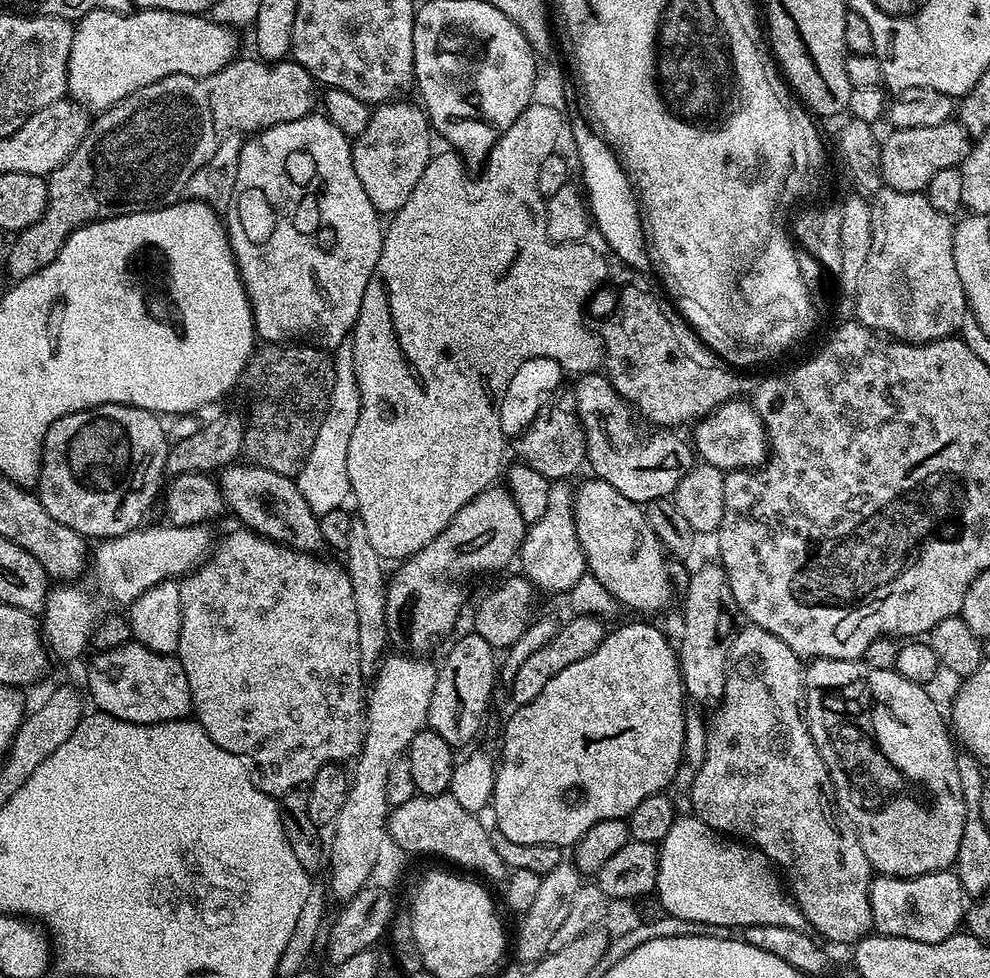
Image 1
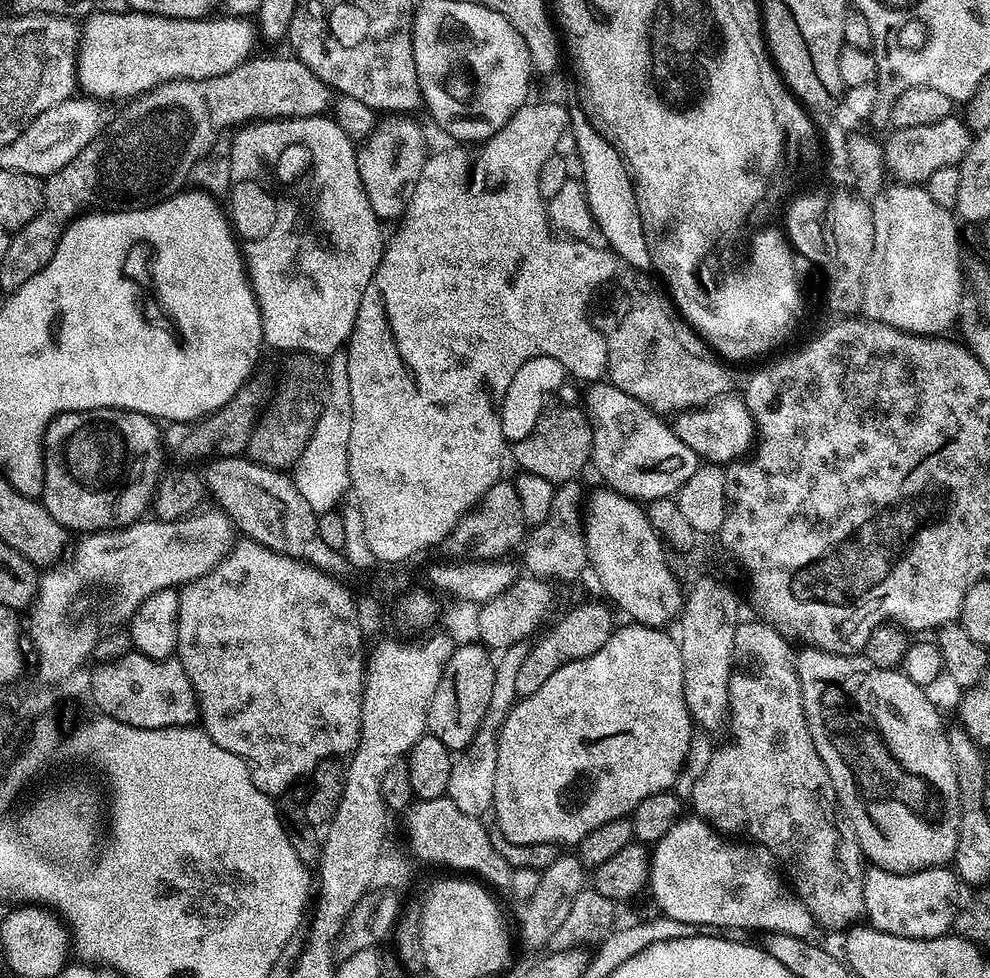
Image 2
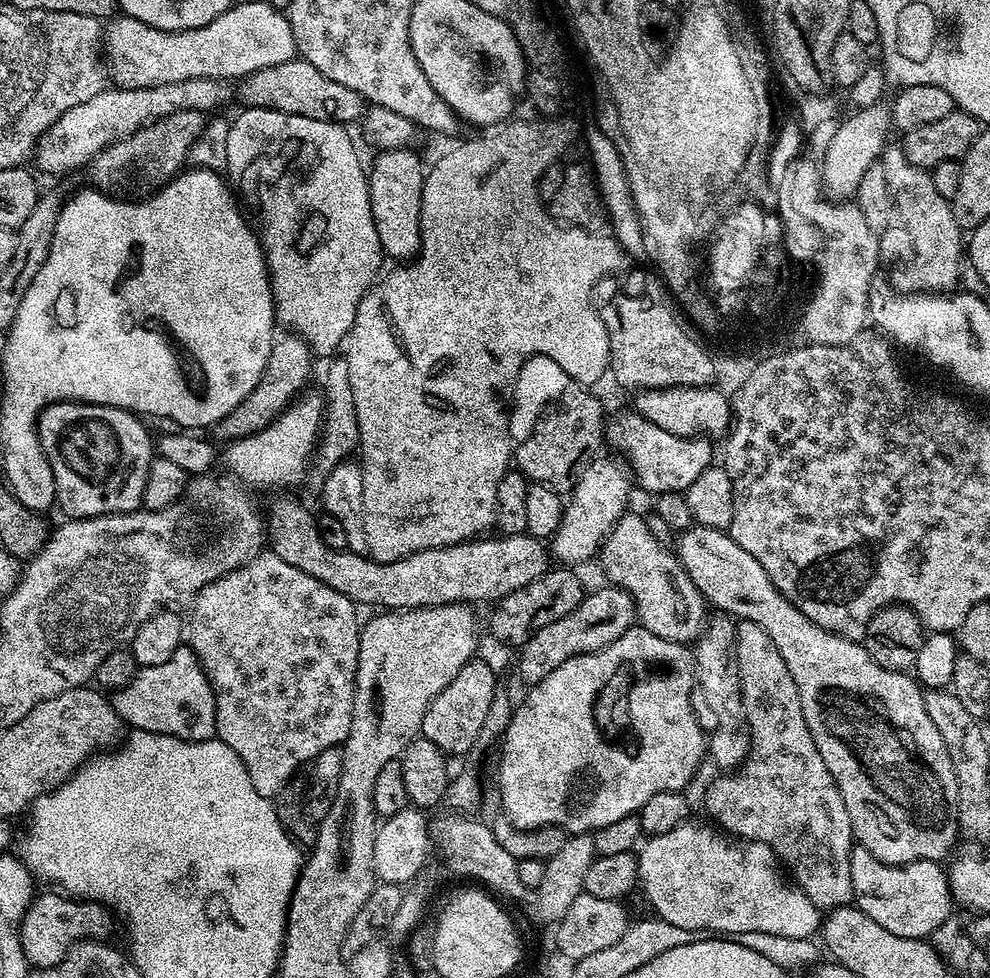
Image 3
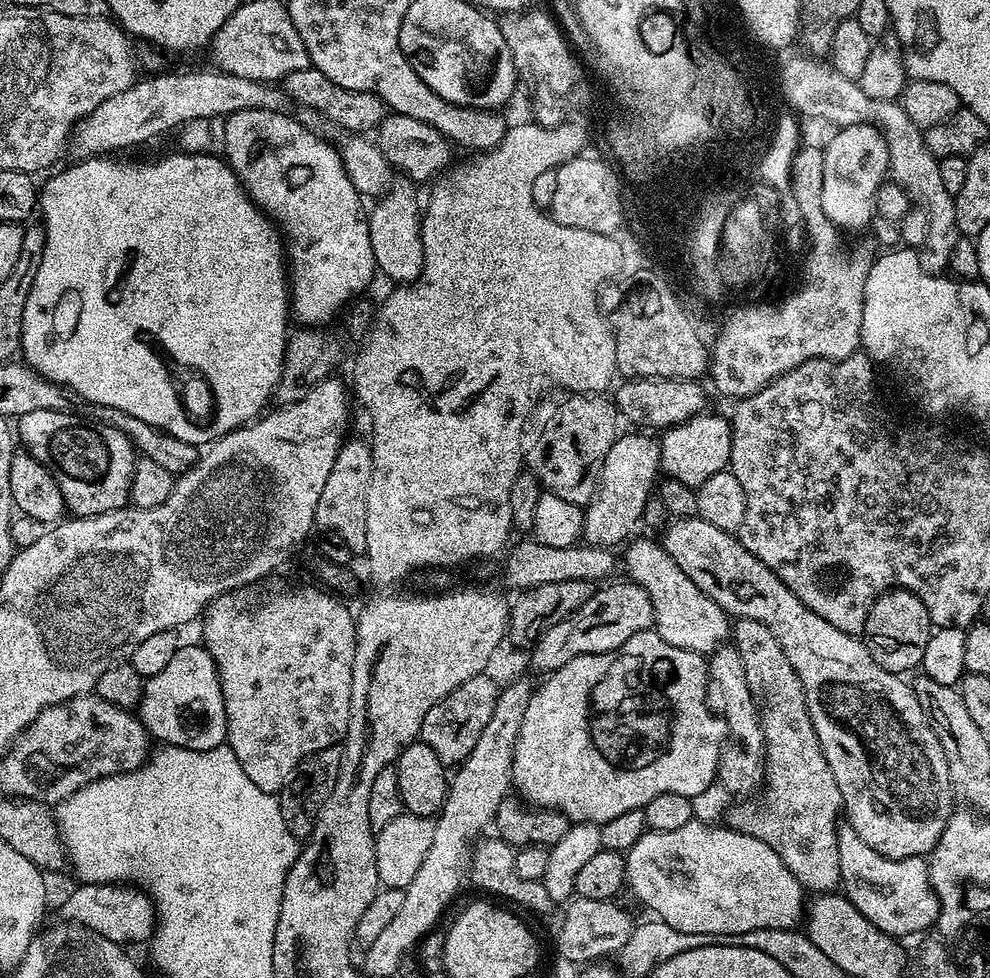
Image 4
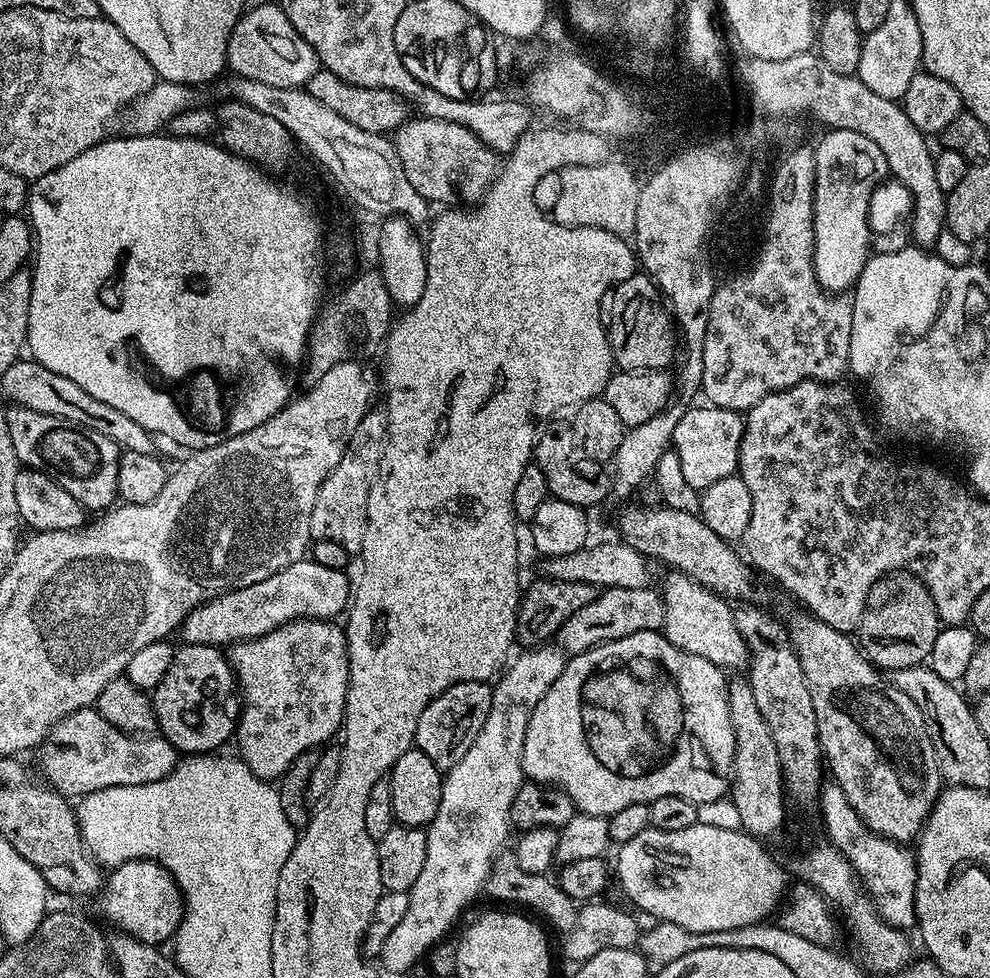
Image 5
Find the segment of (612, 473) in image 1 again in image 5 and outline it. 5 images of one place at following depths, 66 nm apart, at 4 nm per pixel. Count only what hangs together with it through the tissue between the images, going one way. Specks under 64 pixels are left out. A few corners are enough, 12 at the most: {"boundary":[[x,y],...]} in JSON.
{"boundary":[[685,407],[671,447],[697,490],[737,471],[744,416]]}

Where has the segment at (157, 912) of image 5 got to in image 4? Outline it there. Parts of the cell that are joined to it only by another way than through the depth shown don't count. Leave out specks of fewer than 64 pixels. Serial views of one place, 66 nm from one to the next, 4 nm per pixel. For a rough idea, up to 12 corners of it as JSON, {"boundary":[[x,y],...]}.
{"boundary":[[127,883],[85,884],[61,906],[121,946],[151,941],[156,905]]}

